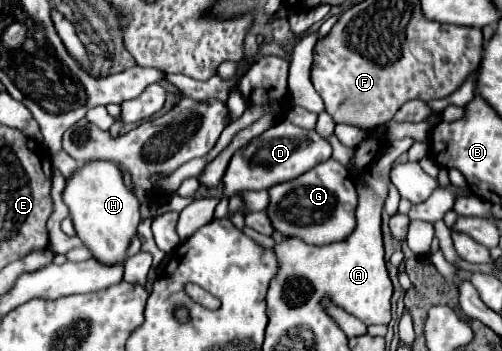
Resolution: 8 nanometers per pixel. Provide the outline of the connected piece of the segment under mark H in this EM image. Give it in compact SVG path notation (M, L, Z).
M100 159L86 161L66 181L62 199L70 209L76 235L84 241L84 245L98 261L110 265L126 259L126 249L130 245L130 239L136 235L136 225L140 223L140 203L132 189L126 185L124 173L116 163Z

